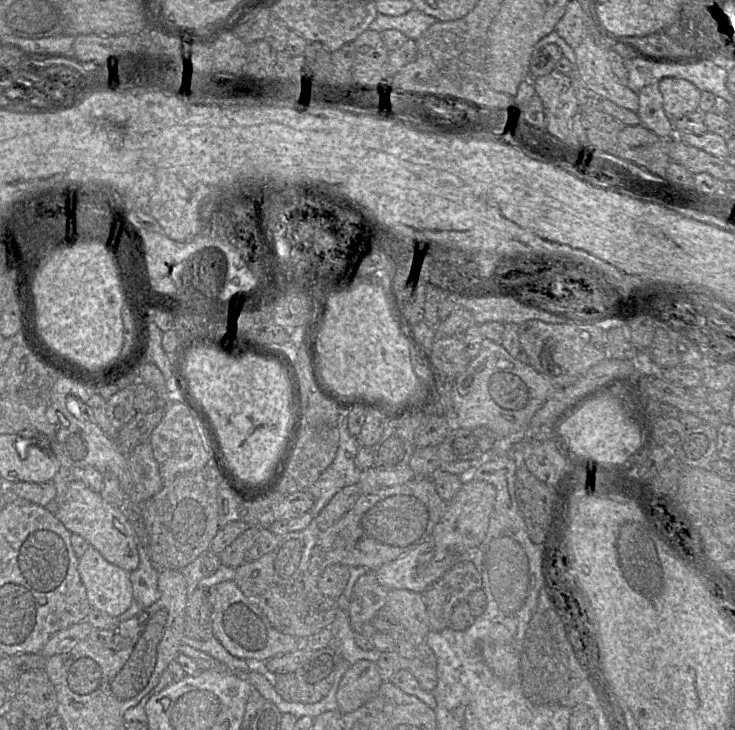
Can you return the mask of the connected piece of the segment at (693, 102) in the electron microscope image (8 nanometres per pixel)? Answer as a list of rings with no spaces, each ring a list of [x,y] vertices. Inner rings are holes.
[[[664,78],[658,86],[663,98],[663,109],[672,123],[699,110],[702,92],[690,81],[682,78]]]

